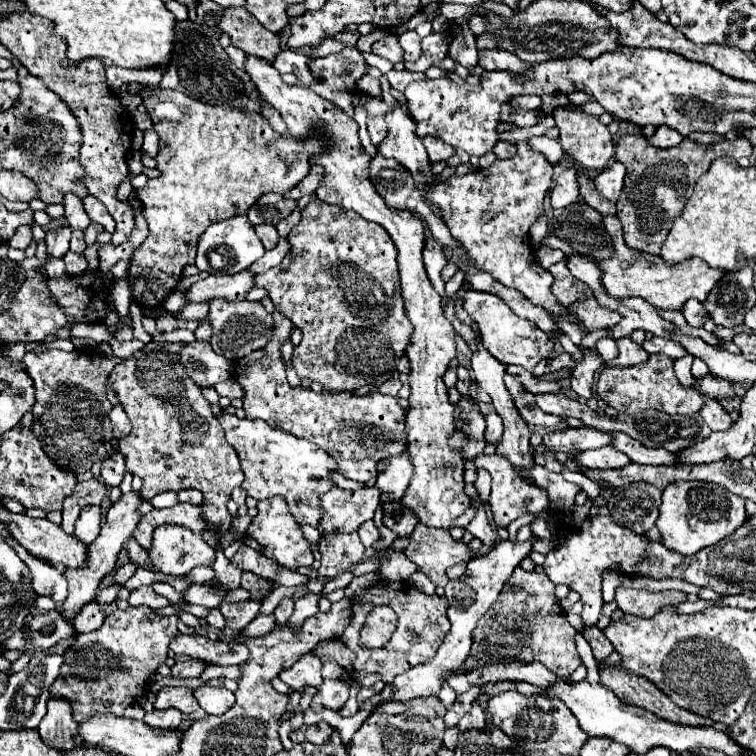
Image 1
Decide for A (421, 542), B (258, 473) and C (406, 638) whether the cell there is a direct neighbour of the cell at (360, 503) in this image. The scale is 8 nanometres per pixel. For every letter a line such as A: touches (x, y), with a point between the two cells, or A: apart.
A: apart
B: touches (319, 503)
C: apart

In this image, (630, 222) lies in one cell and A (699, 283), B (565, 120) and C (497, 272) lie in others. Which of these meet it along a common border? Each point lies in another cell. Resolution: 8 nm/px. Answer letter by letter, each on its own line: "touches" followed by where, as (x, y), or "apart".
A: touches (630, 246)
B: touches (614, 149)
C: apart

